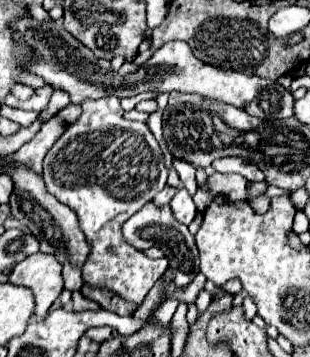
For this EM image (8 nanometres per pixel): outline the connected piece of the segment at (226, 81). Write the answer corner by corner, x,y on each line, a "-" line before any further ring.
32,18
16,22
16,34
28,40
34,50
40,50
40,64
32,66
30,72
42,76
52,88
62,88
70,94
72,102
80,104
84,98
102,98
102,96
136,96
140,92
190,92
200,94
204,98
214,98
236,108
246,110
250,116
264,120
278,120
294,116
294,96
268,78
248,76
236,70
224,70
210,66
198,60
186,42
166,42
160,46
152,58
144,66
136,66
134,62
126,62
120,70
114,70
108,60
96,58
92,50
82,46
72,34
68,34
62,26
62,20
50,24
38,24

